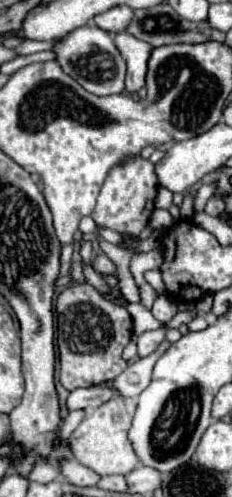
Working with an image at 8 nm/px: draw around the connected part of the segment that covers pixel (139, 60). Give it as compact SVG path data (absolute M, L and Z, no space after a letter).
M126 31L118 33L114 37L114 41L116 41L118 51L126 59L126 91L136 93L144 87L148 59L150 59L150 51L154 47L150 47L150 43L142 43L140 39L134 39L134 35L130 35Z

